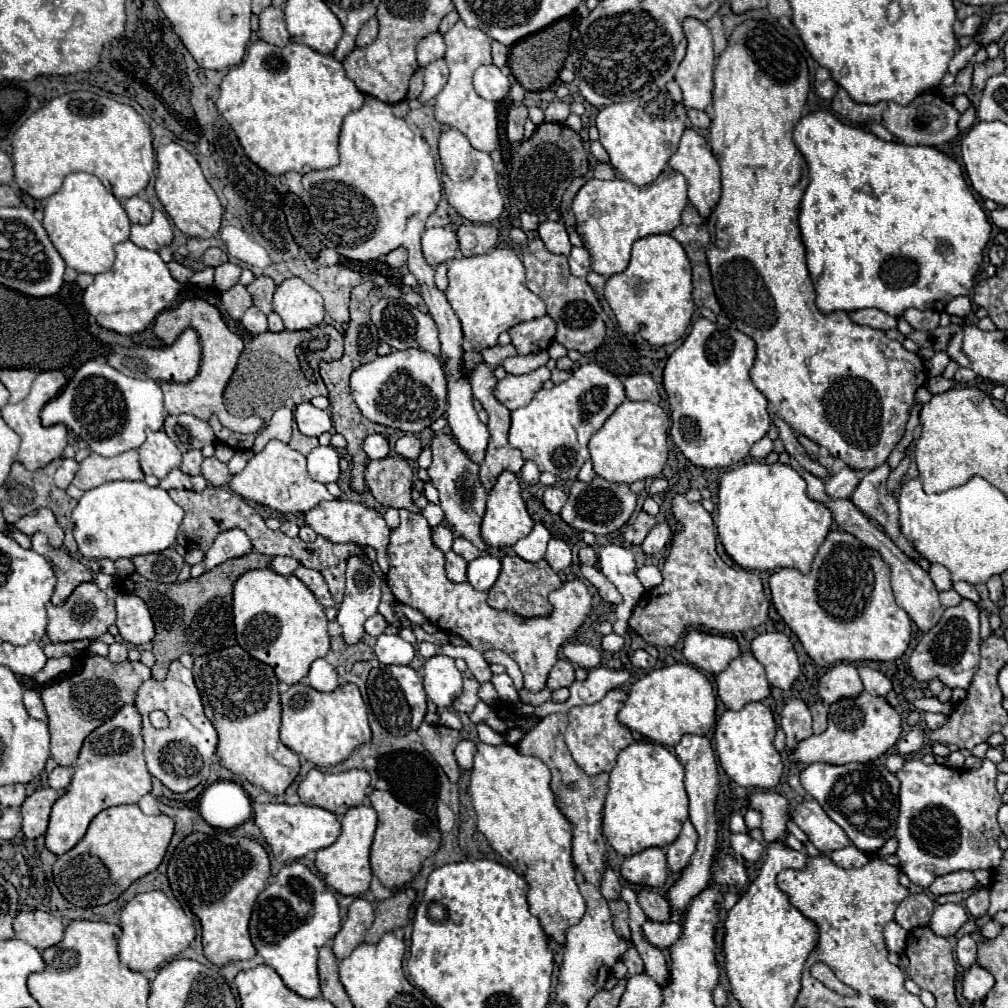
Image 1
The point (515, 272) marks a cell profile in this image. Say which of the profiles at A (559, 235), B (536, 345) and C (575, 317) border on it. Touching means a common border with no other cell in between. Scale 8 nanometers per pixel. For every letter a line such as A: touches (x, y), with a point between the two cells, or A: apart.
A: apart
B: touches (526, 321)
C: touches (527, 285)

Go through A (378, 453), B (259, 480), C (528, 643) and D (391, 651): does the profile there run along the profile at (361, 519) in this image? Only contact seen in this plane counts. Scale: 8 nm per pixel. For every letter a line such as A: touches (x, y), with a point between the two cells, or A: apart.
A: apart
B: touches (317, 504)
C: touches (386, 552)
D: apart

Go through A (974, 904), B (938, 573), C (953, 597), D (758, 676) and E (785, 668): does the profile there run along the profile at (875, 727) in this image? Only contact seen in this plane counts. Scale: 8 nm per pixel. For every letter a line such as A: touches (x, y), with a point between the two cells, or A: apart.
A: apart
B: apart
C: apart
D: apart
E: apart

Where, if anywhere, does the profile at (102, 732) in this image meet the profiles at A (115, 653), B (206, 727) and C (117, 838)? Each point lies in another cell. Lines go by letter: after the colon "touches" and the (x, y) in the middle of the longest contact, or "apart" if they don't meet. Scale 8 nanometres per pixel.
A: apart
B: touches (142, 740)
C: touches (91, 821)

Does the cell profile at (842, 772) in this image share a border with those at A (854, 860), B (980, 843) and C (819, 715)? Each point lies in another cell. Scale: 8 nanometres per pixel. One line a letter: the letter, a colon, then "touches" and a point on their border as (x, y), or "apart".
A: touches (861, 849)
B: touches (899, 803)
C: apart

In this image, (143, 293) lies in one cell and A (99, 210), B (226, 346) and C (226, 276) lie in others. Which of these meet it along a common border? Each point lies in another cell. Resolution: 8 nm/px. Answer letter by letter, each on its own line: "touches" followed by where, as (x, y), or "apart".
A: touches (114, 257)
B: touches (159, 312)
C: apart

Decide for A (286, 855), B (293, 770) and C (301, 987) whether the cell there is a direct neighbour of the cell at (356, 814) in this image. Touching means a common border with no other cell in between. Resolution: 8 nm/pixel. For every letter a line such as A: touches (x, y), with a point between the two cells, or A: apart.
A: touches (335, 840)
B: apart
C: touches (322, 880)

